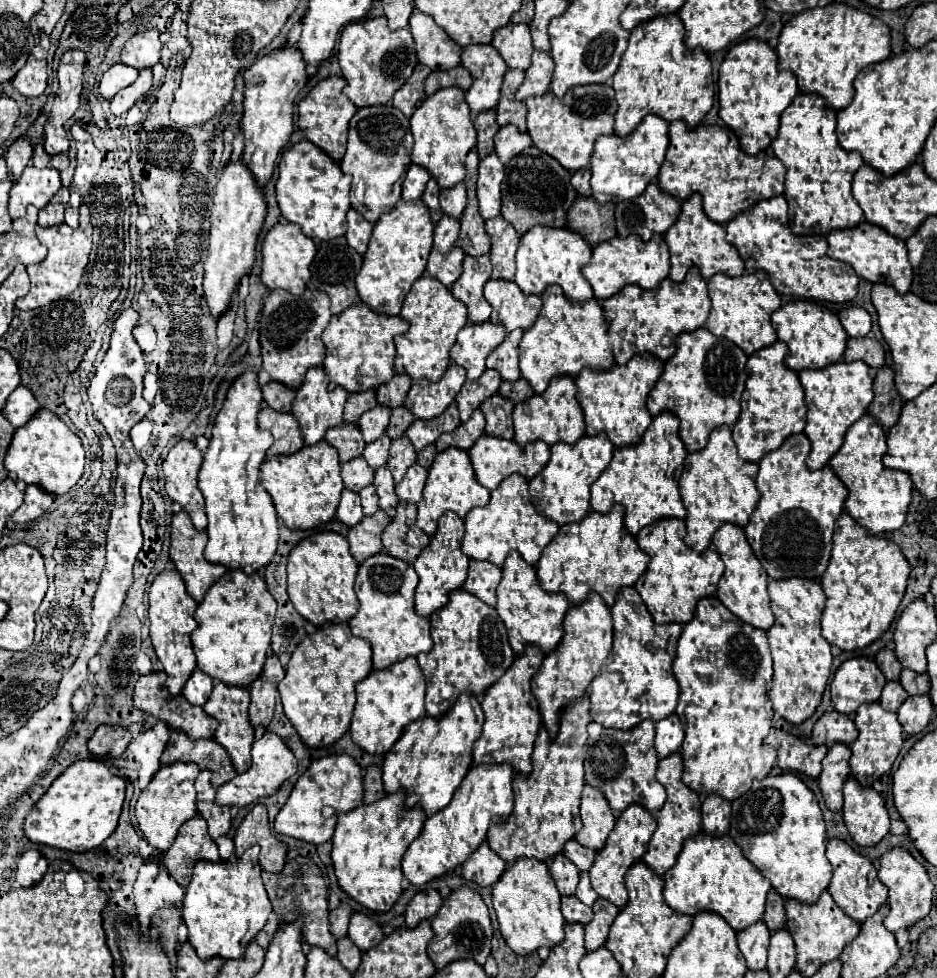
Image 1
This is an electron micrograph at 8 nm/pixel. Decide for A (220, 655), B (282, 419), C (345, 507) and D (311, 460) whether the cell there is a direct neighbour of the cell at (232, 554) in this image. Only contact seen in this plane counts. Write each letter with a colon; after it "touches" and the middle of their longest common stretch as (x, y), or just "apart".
A: touches (243, 570)
B: touches (265, 428)
C: apart
D: touches (267, 490)

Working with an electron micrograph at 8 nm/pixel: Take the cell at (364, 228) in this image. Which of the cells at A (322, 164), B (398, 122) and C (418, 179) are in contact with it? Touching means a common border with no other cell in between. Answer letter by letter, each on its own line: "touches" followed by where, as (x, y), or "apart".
A: touches (346, 220)
B: touches (361, 214)
C: apart

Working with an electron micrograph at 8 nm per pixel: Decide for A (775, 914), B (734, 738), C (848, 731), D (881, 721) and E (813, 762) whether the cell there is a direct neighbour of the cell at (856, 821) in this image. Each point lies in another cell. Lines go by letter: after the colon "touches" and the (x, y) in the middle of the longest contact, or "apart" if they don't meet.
A: apart
B: apart
C: apart
D: touches (860, 782)
E: apart

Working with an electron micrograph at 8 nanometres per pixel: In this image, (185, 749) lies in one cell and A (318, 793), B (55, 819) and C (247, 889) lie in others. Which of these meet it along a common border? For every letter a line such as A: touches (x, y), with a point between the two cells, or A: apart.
A: apart
B: apart
C: apart

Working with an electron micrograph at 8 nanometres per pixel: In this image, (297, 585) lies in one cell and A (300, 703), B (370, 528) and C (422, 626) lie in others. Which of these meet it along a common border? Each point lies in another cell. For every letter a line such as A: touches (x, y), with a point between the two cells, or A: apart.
A: touches (332, 622)
B: touches (349, 551)
C: touches (355, 594)

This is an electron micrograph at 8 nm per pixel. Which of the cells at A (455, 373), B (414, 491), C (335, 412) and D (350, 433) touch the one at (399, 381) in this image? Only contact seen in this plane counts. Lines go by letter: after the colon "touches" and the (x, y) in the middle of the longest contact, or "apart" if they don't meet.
A: touches (407, 392)
B: apart
C: apart
D: apart

